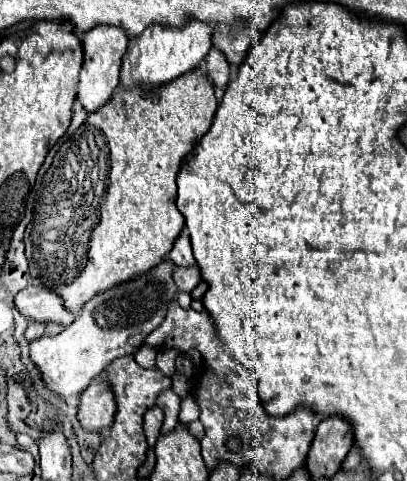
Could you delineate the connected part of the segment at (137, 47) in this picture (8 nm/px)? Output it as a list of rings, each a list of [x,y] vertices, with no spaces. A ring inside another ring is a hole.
[[[187,19],[183,27],[169,27],[159,23],[149,25],[141,35],[129,41],[127,53],[123,57],[119,87],[141,85],[143,89],[153,89],[195,69],[211,49],[211,31],[213,29],[199,19]]]

